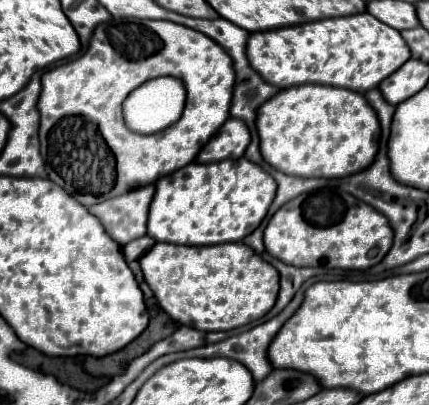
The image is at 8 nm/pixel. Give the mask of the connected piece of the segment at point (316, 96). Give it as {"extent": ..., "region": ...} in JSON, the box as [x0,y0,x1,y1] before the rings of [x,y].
{"extent":[258,85,380,179],"region":[[[330,85],[284,89],[258,111],[260,153],[280,171],[298,177],[340,179],[364,171],[380,149],[380,121],[364,95]]]}

